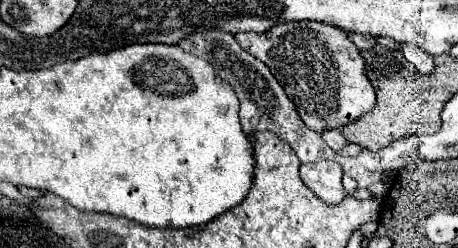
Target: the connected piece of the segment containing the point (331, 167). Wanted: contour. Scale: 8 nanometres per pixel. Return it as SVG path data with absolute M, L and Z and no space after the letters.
M320 160L314 164L300 166L302 182L324 202L342 202L342 168L336 162Z

